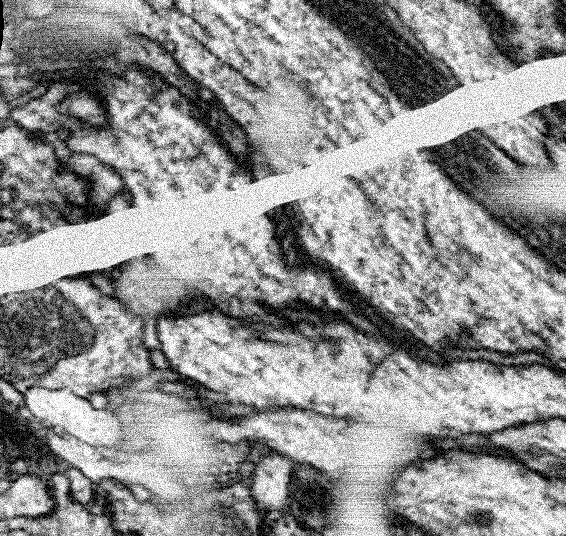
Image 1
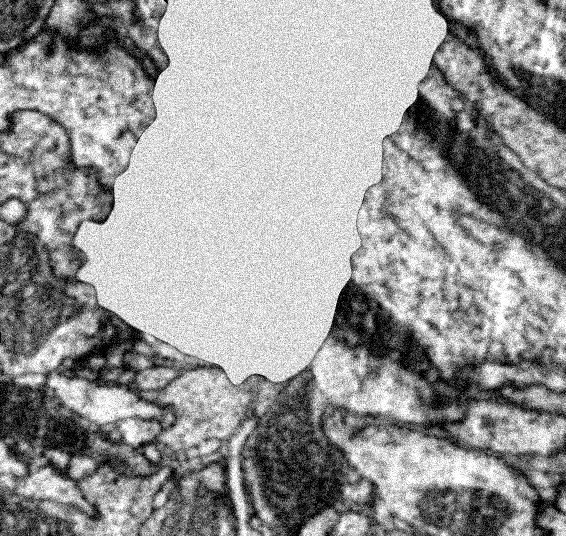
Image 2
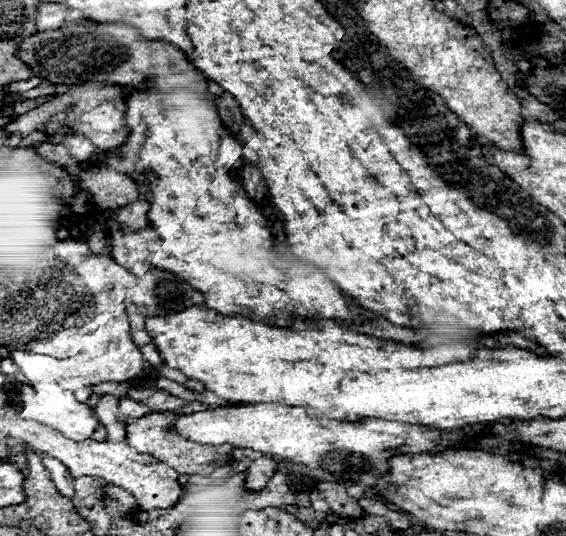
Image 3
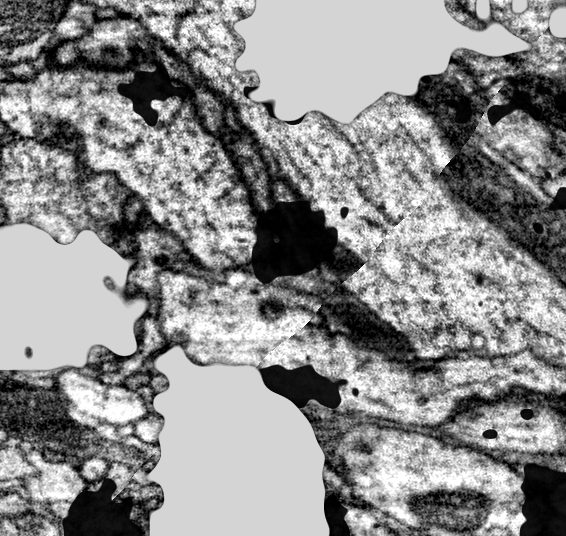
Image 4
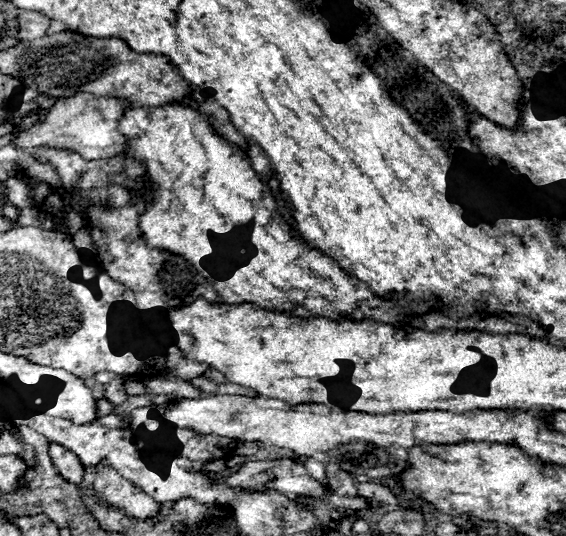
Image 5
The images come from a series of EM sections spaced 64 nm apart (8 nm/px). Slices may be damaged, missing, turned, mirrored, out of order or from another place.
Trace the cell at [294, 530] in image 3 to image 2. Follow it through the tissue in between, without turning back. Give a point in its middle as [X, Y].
[311, 535]

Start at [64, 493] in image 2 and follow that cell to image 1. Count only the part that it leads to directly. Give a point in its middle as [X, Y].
[25, 497]

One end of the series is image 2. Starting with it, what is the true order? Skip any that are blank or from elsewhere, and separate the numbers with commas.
2, 4, 1, 3, 5

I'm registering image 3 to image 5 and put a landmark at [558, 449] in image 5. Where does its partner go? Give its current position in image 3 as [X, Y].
[548, 460]

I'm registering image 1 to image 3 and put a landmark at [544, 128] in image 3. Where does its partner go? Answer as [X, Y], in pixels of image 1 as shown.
[560, 136]

